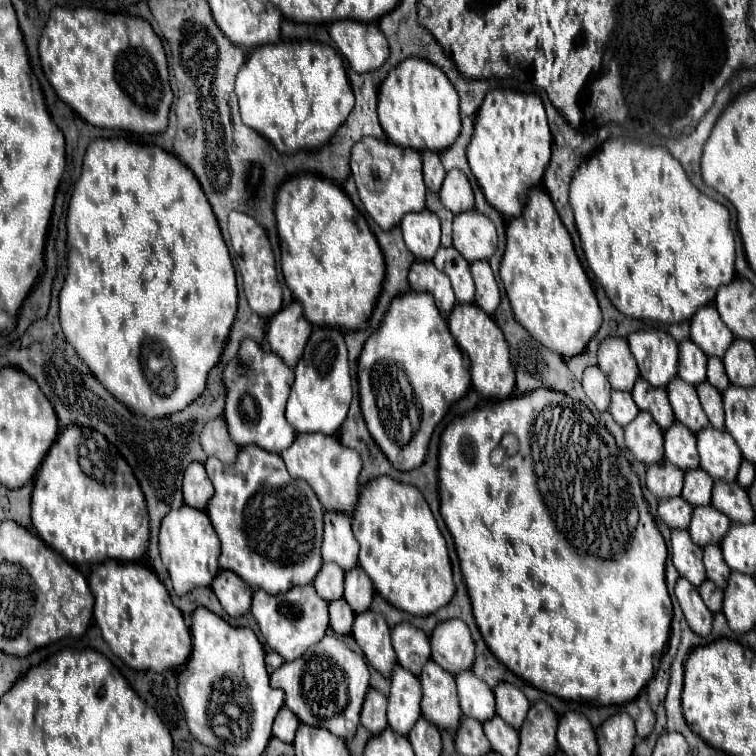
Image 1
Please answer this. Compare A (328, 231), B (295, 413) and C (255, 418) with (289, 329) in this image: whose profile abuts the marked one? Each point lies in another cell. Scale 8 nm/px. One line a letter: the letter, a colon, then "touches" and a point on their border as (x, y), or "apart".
A: touches (302, 312)
B: touches (304, 349)
C: touches (279, 357)

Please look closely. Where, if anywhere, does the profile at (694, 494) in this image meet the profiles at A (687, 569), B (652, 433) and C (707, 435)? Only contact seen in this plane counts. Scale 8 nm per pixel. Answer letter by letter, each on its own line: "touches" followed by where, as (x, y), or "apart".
A: apart
B: apart
C: touches (708, 474)

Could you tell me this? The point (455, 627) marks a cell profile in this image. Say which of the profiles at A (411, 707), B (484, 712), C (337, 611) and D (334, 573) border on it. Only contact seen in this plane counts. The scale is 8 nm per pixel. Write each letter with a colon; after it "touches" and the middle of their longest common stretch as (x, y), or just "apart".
A: apart
B: touches (462, 671)
C: apart
D: apart

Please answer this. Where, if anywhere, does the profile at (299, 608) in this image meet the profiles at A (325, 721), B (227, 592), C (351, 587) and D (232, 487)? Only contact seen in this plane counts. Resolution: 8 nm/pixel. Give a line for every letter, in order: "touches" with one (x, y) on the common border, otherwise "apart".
A: touches (305, 650)
B: touches (251, 600)
C: apart
D: touches (283, 592)

